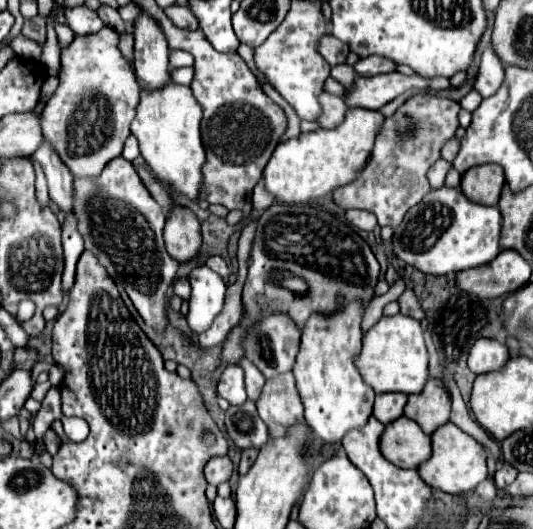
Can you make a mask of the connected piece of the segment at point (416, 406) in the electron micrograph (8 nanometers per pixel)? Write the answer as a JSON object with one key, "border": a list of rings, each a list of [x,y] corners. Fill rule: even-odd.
{"border":[[[429,378],[421,394],[411,394],[405,406],[405,416],[415,420],[425,434],[433,434],[449,422],[451,396],[439,378]]]}

